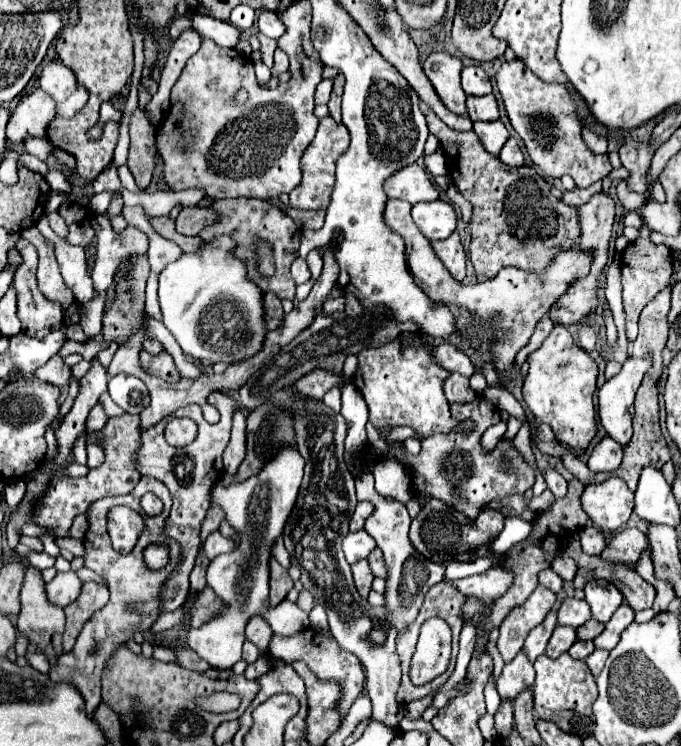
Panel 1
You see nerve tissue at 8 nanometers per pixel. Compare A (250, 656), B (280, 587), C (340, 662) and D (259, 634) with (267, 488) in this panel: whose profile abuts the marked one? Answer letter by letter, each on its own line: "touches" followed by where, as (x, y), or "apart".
A: touches (242, 648)
B: touches (268, 587)
C: touches (291, 635)
D: touches (263, 619)

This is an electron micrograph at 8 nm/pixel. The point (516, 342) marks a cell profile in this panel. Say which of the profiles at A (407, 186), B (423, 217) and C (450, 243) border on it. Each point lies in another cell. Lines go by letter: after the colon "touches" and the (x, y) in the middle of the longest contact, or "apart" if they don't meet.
A: touches (401, 199)
B: touches (417, 226)
C: touches (443, 264)

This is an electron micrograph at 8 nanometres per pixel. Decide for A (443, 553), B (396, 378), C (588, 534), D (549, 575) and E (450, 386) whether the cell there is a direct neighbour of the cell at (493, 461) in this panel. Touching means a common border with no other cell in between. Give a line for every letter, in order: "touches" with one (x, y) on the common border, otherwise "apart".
A: touches (456, 509)
B: touches (453, 431)
C: apart
D: apart
E: touches (465, 402)

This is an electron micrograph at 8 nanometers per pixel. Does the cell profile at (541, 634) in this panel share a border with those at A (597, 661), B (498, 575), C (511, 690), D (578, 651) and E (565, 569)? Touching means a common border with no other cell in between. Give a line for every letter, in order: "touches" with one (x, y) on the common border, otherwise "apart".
A: apart
B: apart
C: touches (527, 657)
D: apart
E: apart

